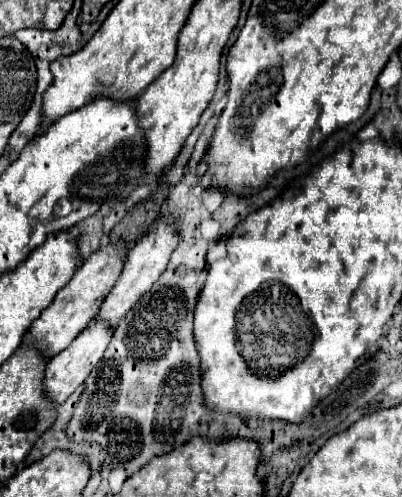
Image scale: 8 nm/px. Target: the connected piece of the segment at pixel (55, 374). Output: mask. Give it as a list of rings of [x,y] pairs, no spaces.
[[[90,322],[88,328],[86,328],[66,350],[62,350],[58,356],[54,356],[54,358],[48,362],[48,366],[46,366],[46,370],[44,370],[44,380],[42,380],[42,384],[44,384],[44,394],[46,394],[50,400],[54,400],[56,404],[66,402],[68,396],[88,378],[88,374],[92,372],[92,368],[100,362],[100,358],[102,358],[106,346],[108,346],[108,342],[110,342],[110,338],[112,338],[112,332],[110,332],[104,324],[94,324],[94,322]]]

